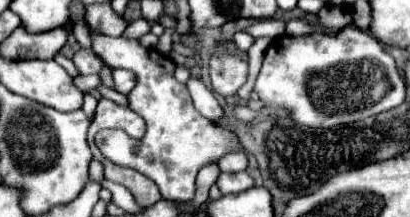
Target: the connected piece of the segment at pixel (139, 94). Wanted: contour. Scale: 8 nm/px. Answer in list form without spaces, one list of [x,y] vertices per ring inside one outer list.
[[[92,35],[92,49],[110,67],[128,69],[136,75],[136,87],[128,95],[128,107],[146,123],[146,135],[138,140],[121,130],[101,130],[95,137],[100,153],[114,163],[132,167],[150,177],[164,199],[192,201],[196,191],[196,173],[206,163],[218,161],[228,151],[234,151],[238,147],[236,135],[224,131],[194,109],[186,85],[174,79],[176,63],[170,65],[172,59],[166,59],[162,53],[156,55],[154,49],[142,47],[136,39],[98,35]]]

